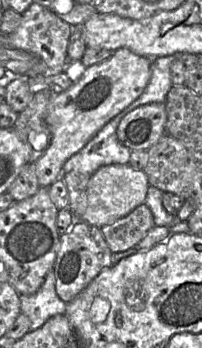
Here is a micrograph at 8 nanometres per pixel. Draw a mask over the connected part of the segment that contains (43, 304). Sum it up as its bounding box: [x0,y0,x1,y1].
[20,269,66,331]

